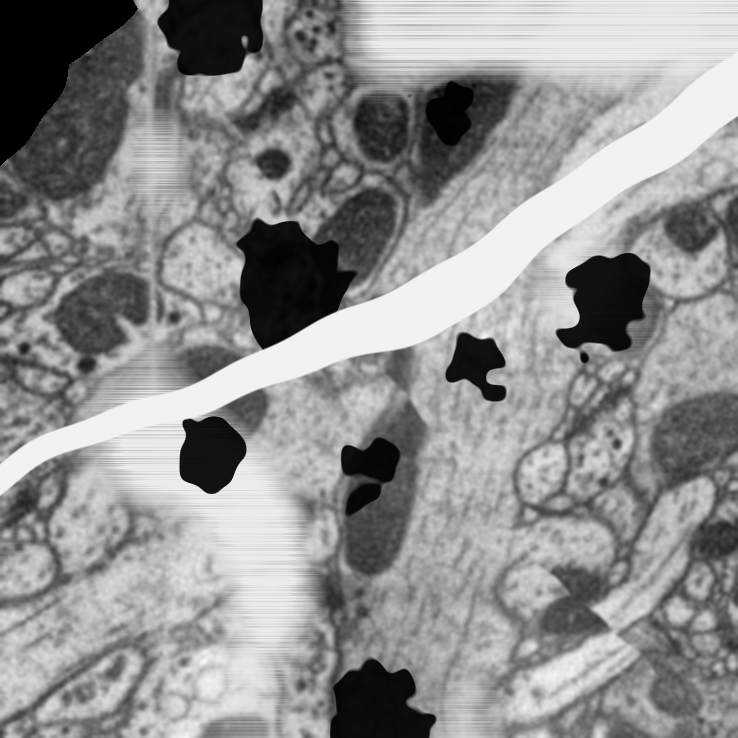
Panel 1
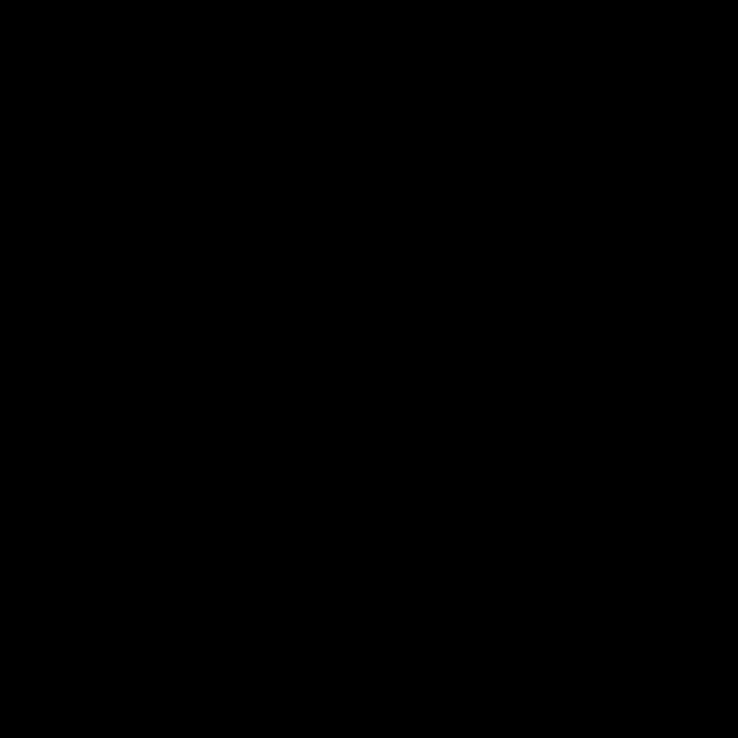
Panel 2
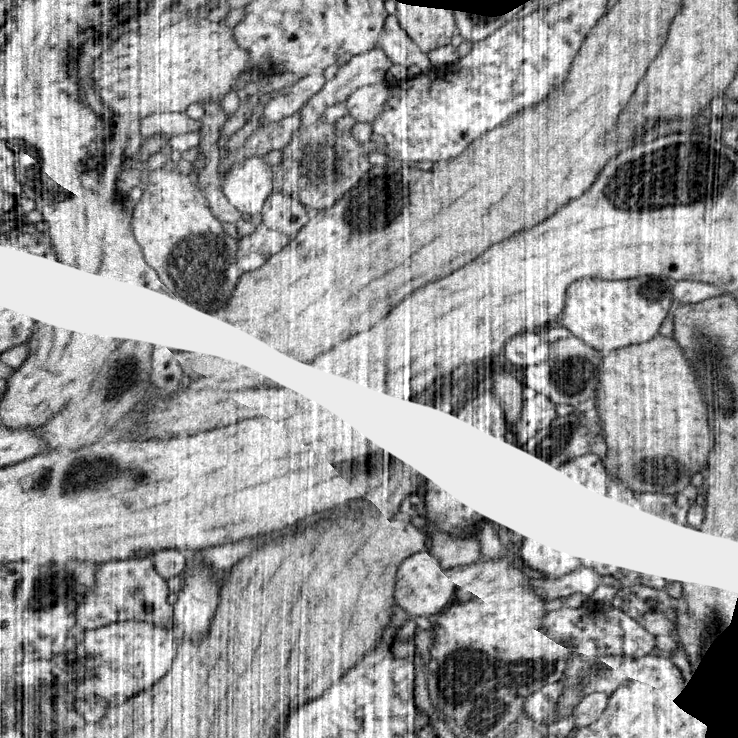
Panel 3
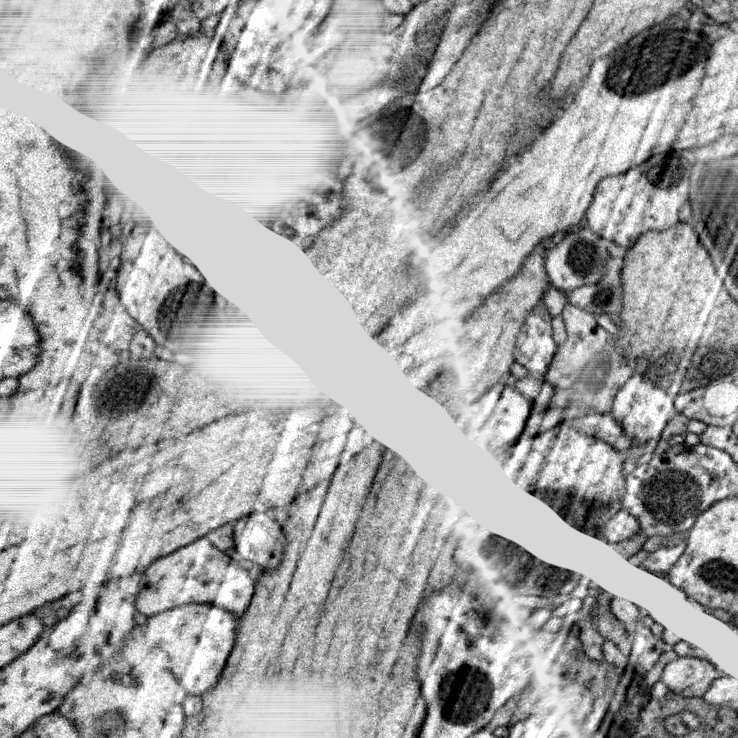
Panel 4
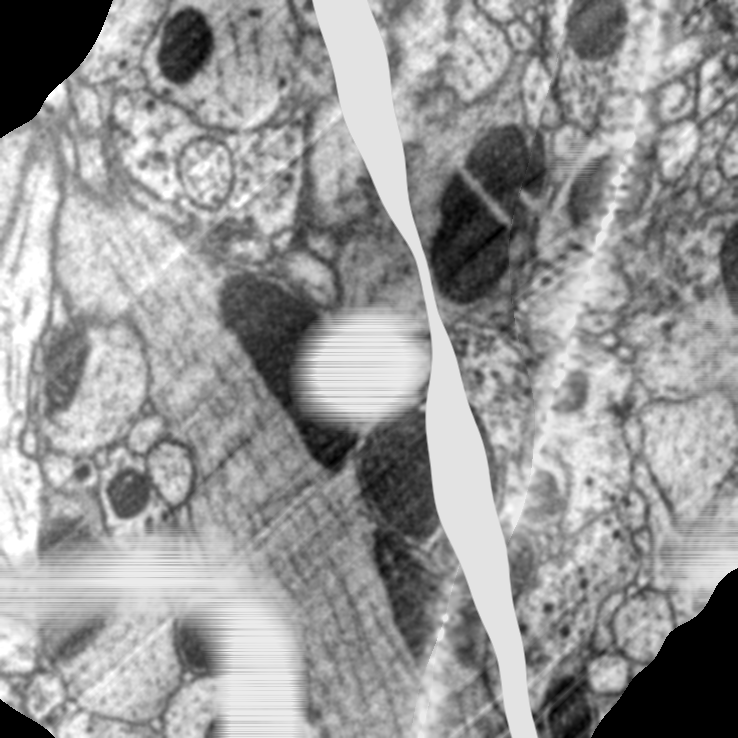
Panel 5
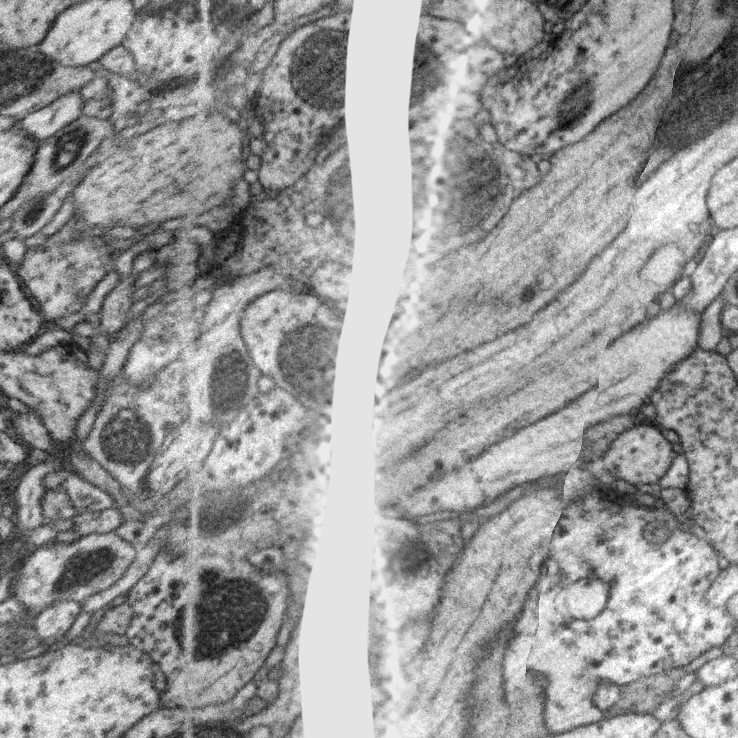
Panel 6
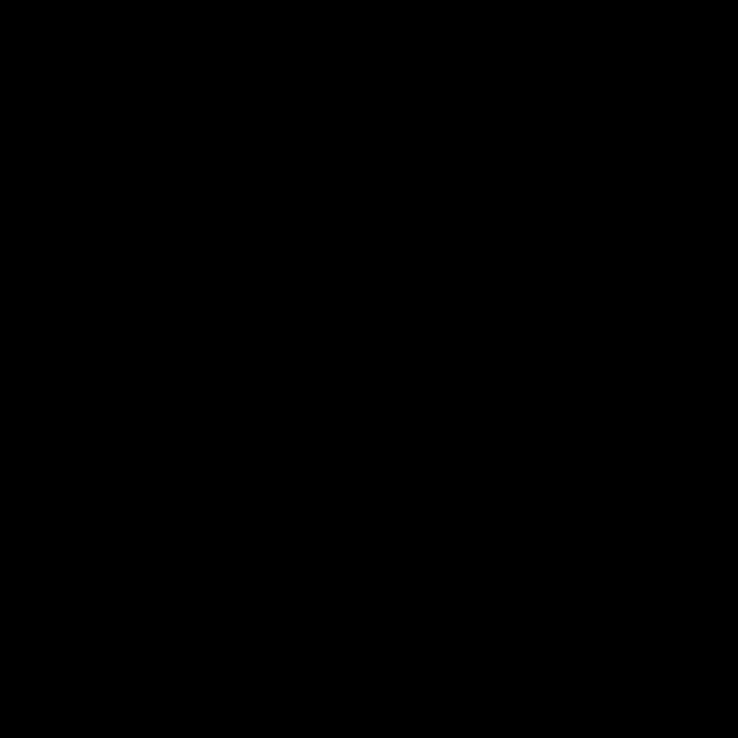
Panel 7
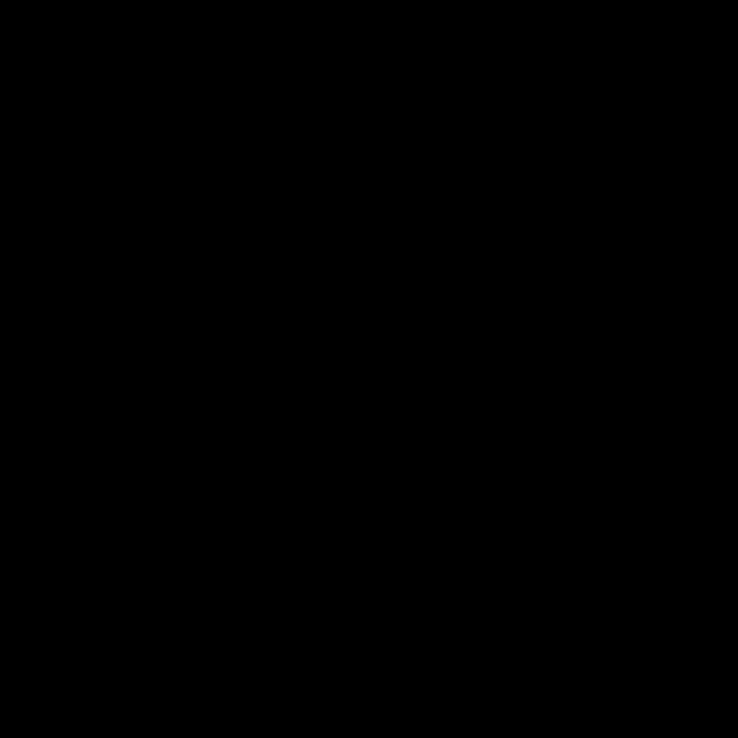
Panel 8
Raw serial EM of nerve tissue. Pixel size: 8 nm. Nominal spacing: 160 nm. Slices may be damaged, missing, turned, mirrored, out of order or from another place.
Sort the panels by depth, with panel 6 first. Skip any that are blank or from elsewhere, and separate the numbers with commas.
6, 3, 4, 1, 5

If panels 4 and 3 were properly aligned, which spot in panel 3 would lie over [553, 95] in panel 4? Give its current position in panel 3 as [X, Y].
[557, 192]

